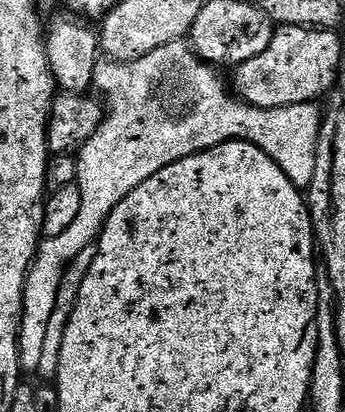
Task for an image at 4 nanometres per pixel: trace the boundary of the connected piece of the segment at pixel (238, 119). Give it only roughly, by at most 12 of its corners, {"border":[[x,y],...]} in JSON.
{"border":[[187,41],[104,56],[106,103],[24,285],[20,364],[39,371],[62,276],[150,176],[249,142],[302,192],[316,102],[254,108]]}

